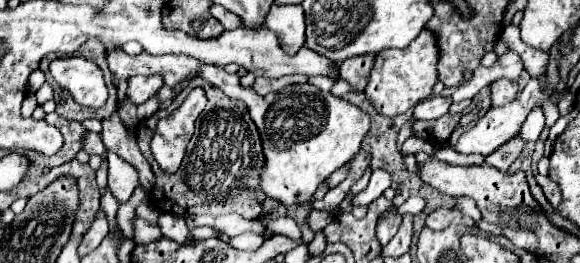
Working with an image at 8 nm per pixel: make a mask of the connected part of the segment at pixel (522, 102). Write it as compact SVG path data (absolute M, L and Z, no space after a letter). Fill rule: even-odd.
M557 44L551 48L549 54L551 54L551 60L549 60L549 68L547 68L547 76L549 76L549 88L547 88L547 92L541 92L539 80L537 80L537 78L531 78L529 84L525 86L525 90L523 90L511 104L501 106L501 108L491 108L483 118L479 118L469 130L465 130L465 132L459 136L457 144L453 146L459 154L481 154L481 156L489 156L491 152L495 152L501 144L505 144L507 140L511 140L511 138L519 132L519 128L523 126L523 122L525 122L527 114L531 112L531 108L533 108L533 106L541 106L543 96L545 96L545 94L553 94L555 84L559 82L559 74L557 74L557 58L559 58Z

